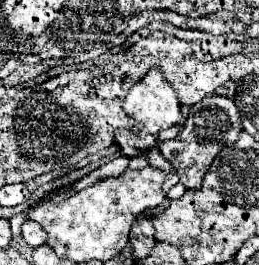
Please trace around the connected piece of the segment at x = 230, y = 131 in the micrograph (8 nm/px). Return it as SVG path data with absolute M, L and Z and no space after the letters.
M206 96L202 98L198 104L190 106L186 124L182 126L180 134L174 140L166 140L160 142L158 148L162 152L162 156L172 162L176 174L180 176L180 182L186 186L186 190L198 190L202 186L202 178L206 174L206 170L210 168L212 160L216 158L216 154L228 146L234 144L238 134L242 132L242 118L238 116L238 108L230 98L222 98L222 96Z

